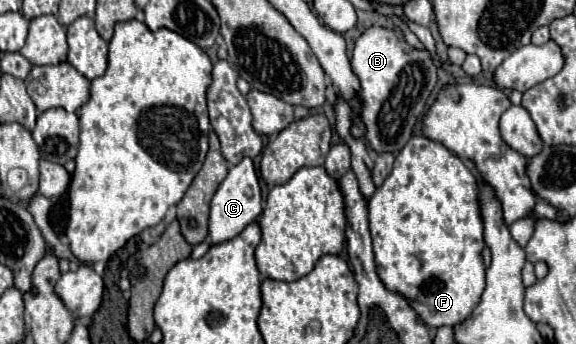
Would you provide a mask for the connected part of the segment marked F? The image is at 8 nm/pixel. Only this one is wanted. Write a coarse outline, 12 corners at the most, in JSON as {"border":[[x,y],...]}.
{"border":[[412,136],[370,198],[376,268],[426,326],[486,286],[474,172]]}

